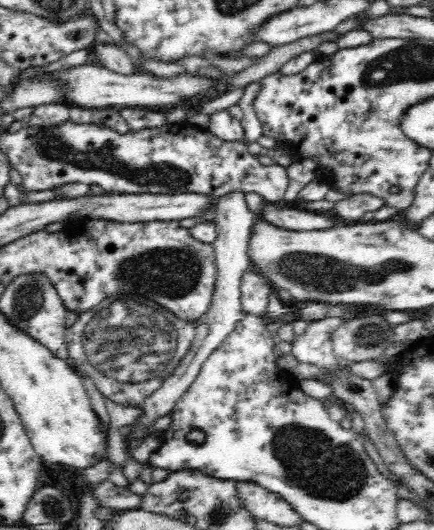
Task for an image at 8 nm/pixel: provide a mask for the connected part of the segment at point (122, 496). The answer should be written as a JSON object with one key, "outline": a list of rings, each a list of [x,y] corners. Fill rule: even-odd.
{"outline":[[[110,479],[94,485],[91,494],[107,510],[134,510],[140,508],[142,502],[142,496],[132,493],[129,487],[115,485]]]}

